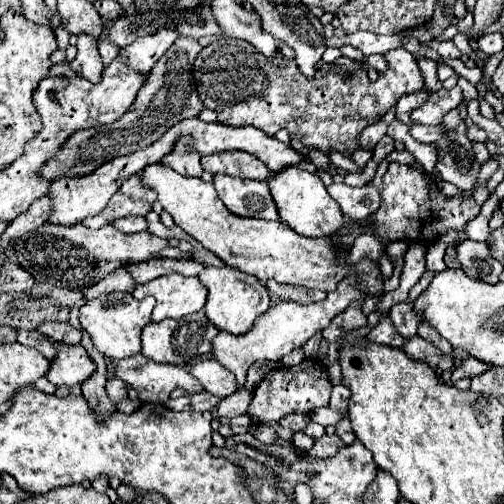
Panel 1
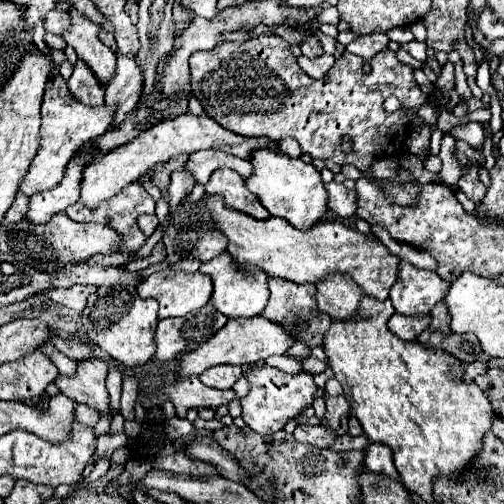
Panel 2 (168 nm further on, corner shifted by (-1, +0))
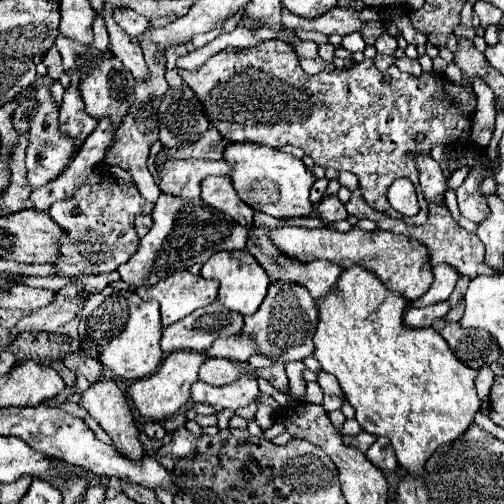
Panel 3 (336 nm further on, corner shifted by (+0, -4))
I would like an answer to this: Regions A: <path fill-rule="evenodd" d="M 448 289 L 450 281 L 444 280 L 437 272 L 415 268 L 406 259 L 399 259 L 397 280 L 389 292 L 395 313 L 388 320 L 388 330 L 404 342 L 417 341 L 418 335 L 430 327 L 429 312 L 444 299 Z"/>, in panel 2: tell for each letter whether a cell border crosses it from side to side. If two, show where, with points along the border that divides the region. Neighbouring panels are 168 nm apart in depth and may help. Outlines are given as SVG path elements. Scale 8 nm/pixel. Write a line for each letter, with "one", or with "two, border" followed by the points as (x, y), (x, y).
A: two, border (395, 313), (404, 315), (428, 314)

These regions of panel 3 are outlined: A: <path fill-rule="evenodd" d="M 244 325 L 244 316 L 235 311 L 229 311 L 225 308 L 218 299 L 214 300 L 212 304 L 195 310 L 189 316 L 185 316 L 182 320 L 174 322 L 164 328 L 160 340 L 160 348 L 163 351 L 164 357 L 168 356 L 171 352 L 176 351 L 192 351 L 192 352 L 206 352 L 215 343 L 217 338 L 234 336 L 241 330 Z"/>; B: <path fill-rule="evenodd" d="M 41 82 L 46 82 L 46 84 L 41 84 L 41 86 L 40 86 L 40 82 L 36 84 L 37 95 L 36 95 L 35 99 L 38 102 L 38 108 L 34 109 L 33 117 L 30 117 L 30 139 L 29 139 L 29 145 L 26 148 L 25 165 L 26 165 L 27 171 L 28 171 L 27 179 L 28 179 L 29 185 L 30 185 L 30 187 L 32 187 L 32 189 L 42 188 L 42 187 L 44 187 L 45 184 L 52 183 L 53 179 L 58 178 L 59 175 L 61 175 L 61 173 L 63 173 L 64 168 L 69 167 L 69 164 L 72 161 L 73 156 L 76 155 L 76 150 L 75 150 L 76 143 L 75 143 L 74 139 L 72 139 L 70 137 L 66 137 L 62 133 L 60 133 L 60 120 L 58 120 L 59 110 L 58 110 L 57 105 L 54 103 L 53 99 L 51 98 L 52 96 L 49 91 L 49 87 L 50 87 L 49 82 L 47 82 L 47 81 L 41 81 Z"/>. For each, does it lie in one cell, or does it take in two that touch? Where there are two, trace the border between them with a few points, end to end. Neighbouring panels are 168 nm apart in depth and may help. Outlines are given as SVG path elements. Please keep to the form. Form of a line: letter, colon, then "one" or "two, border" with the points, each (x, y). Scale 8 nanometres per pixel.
A: one
B: one

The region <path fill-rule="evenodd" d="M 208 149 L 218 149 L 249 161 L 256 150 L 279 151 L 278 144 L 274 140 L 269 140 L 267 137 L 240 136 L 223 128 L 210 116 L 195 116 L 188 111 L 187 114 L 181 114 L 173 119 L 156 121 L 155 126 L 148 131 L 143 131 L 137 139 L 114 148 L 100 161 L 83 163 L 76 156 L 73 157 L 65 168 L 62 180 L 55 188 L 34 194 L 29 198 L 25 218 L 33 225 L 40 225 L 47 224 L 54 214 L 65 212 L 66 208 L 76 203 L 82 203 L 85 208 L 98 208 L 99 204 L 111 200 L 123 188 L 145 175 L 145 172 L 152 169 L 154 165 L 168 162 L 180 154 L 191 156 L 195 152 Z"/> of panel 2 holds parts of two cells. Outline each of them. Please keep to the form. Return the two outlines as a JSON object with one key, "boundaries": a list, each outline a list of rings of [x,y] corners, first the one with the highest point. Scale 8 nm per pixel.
{"boundaries":[[[[188,111],[187,114],[181,114],[173,119],[156,121],[155,126],[148,131],[143,131],[137,139],[114,148],[100,161],[87,163],[82,171],[79,203],[82,203],[85,208],[98,208],[99,204],[111,200],[123,188],[145,175],[145,172],[152,169],[154,165],[168,162],[180,154],[191,156],[195,152],[208,149],[218,149],[249,161],[256,150],[279,151],[278,144],[274,140],[269,140],[267,137],[240,136],[223,128],[210,116],[195,116]]],[[[76,156],[73,157],[55,188],[29,198],[25,218],[33,225],[47,224],[54,214],[65,212],[66,208],[79,203],[82,171],[86,165]]]]}

